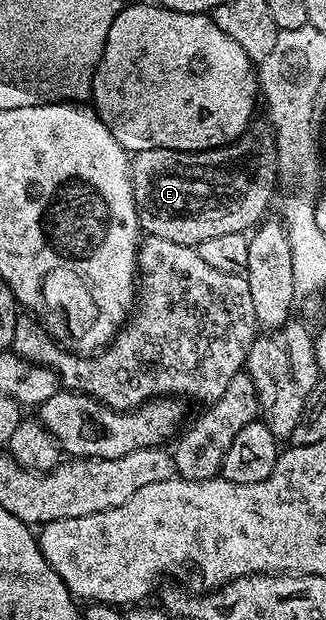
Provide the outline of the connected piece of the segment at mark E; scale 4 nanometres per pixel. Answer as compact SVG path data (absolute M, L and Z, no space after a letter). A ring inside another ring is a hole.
M257 119L232 145L198 153L139 151L132 154L129 170L142 230L150 237L196 247L217 235L248 234L261 224L277 189L277 139L268 120Z

